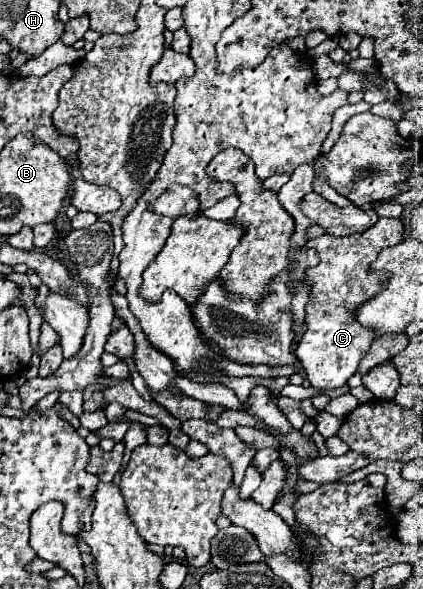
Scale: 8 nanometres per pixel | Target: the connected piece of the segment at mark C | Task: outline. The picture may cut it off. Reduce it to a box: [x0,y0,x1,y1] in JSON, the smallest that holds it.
[296,218,406,388]

